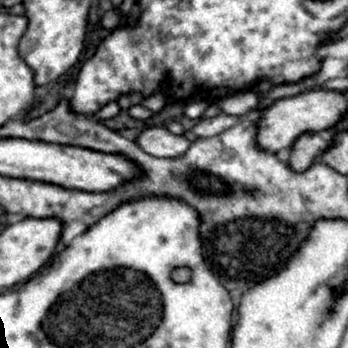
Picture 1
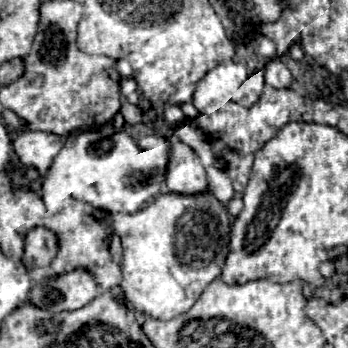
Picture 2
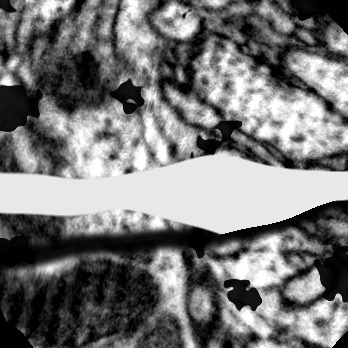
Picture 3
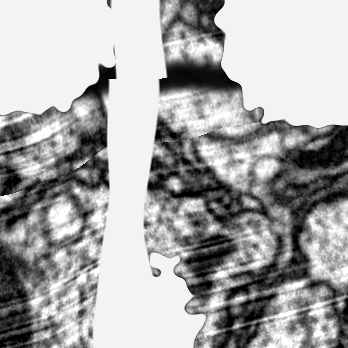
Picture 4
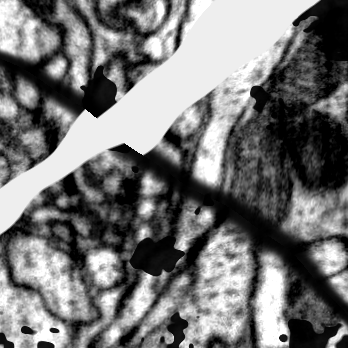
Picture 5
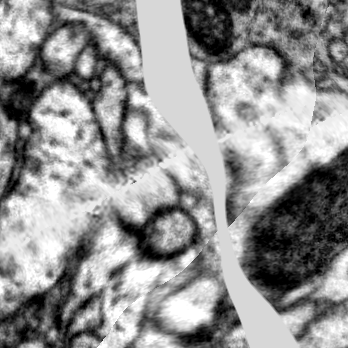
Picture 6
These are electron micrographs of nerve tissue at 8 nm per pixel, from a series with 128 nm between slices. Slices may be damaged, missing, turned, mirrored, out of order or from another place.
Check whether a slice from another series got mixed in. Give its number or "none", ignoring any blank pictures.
2

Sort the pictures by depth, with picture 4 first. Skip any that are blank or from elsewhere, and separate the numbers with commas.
4, 1, 5, 3, 6

